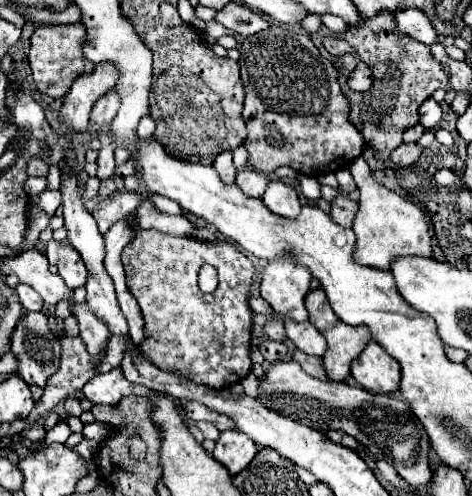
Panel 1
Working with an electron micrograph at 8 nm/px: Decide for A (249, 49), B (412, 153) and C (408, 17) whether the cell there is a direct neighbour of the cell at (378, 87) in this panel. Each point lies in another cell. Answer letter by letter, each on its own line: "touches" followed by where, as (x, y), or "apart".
A: touches (350, 121)
B: touches (393, 151)
C: touches (418, 41)

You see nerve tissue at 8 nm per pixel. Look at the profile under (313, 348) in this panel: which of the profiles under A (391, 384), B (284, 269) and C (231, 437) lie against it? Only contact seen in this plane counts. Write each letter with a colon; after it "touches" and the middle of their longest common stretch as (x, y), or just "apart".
A: apart
B: touches (295, 321)
C: apart

